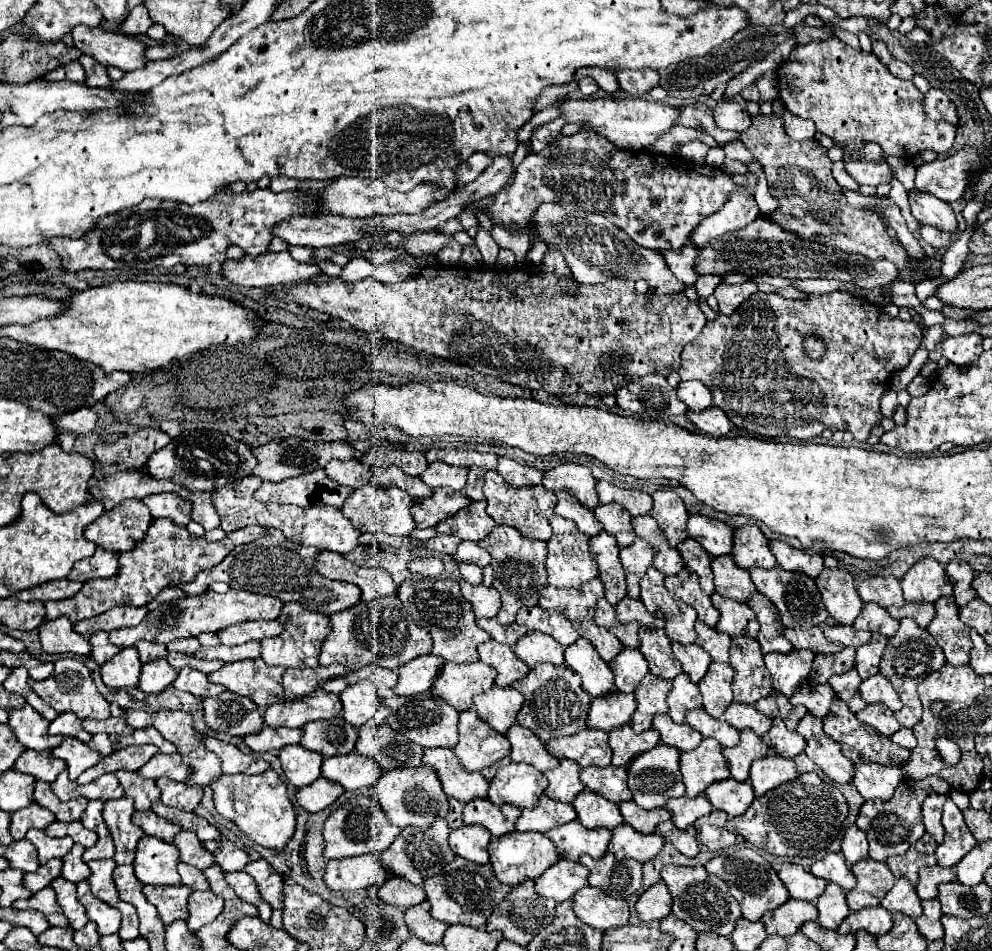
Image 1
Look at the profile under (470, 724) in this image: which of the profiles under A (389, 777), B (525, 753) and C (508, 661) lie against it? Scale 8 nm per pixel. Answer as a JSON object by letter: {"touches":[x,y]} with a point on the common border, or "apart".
{"A":"apart","B":{"touches":[509,742]},"C":"apart"}

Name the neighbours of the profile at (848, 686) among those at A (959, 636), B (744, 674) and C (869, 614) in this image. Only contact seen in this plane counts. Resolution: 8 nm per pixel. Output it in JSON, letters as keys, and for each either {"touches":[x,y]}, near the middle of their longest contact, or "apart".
{"A":"apart","B":"apart","C":"apart"}

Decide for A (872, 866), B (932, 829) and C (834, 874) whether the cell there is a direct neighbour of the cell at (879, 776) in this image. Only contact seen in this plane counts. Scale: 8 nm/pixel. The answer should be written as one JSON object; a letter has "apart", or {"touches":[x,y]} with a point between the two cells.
{"A":"apart","B":"apart","C":"apart"}

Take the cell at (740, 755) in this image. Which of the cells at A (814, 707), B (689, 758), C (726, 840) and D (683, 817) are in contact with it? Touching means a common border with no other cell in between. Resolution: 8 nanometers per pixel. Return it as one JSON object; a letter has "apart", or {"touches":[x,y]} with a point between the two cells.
{"A":"apart","B":{"touches":[727,762]},"C":"apart","D":"apart"}

